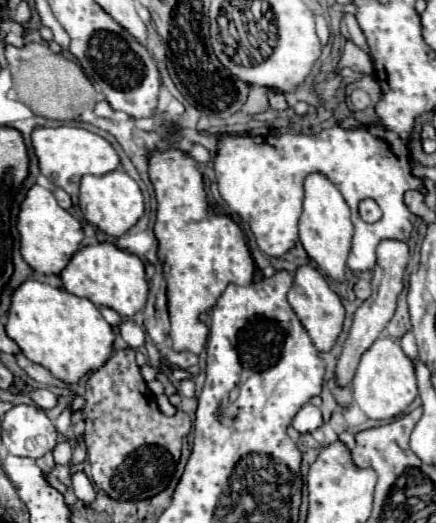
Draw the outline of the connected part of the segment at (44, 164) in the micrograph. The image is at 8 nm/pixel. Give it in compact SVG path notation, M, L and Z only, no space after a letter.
M77 126L35 128L31 134L31 142L33 142L35 156L39 160L41 174L47 176L55 186L63 188L71 198L77 198L81 176L85 176L85 174L103 176L103 174L119 168L119 156L113 150L113 146L105 138L93 134L85 128L77 128Z

